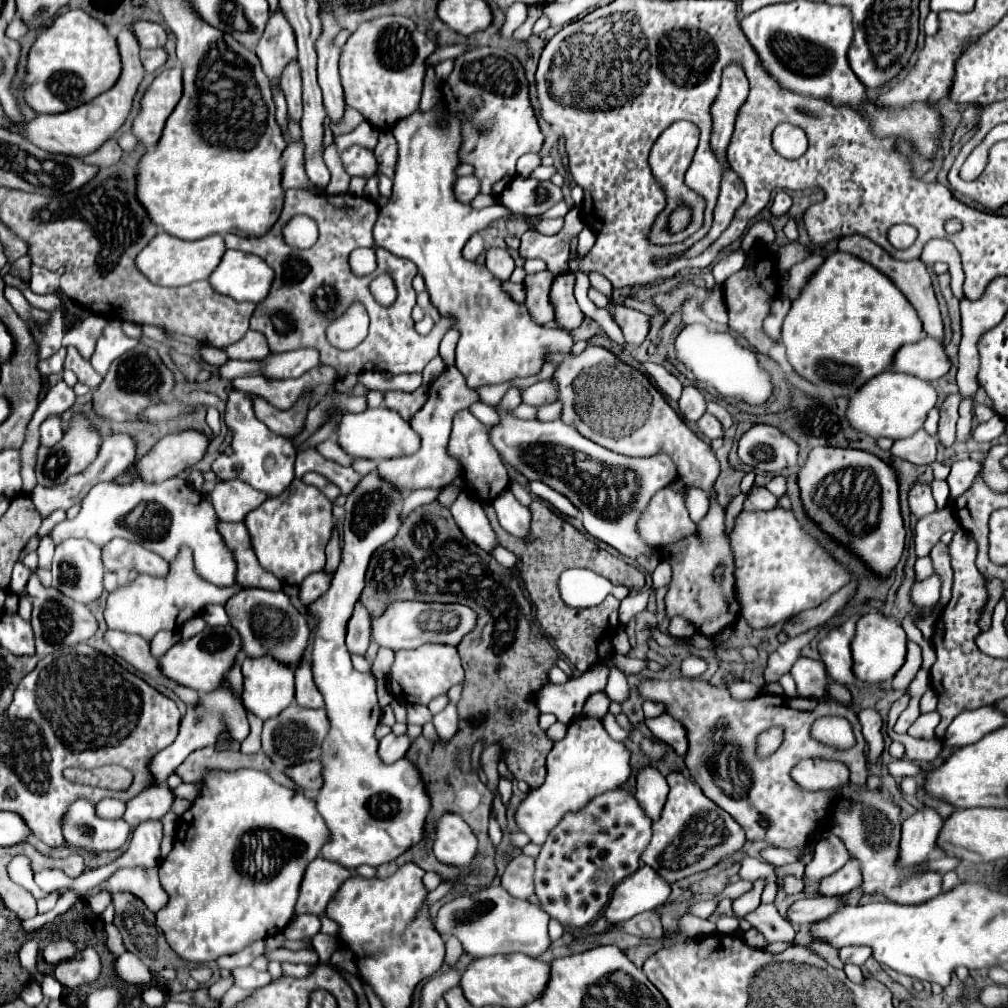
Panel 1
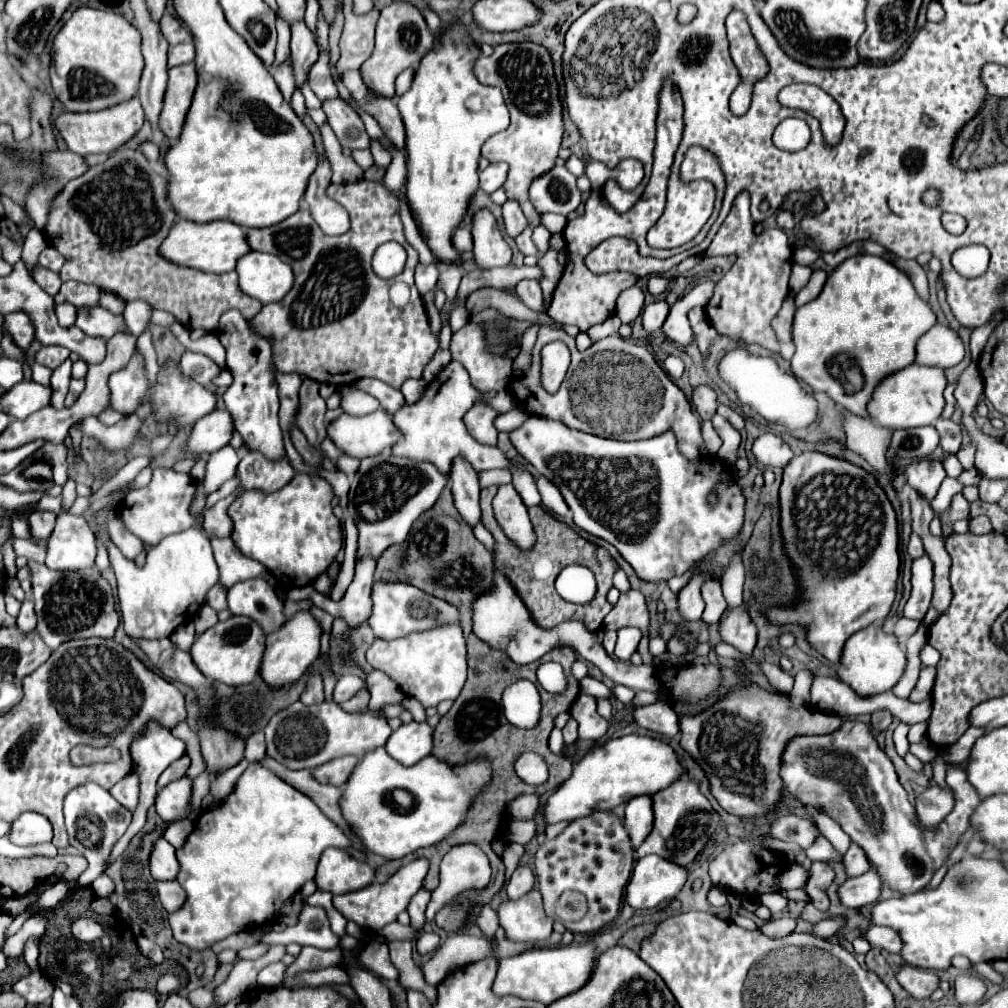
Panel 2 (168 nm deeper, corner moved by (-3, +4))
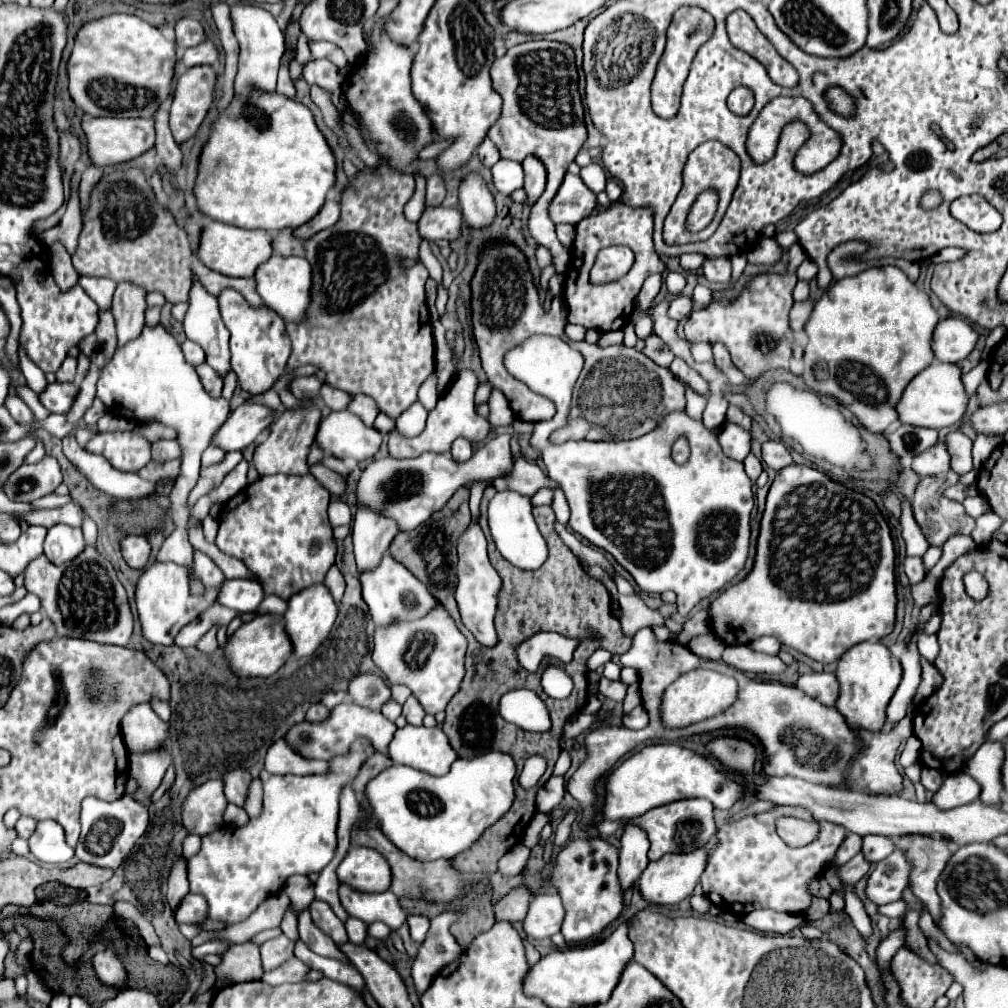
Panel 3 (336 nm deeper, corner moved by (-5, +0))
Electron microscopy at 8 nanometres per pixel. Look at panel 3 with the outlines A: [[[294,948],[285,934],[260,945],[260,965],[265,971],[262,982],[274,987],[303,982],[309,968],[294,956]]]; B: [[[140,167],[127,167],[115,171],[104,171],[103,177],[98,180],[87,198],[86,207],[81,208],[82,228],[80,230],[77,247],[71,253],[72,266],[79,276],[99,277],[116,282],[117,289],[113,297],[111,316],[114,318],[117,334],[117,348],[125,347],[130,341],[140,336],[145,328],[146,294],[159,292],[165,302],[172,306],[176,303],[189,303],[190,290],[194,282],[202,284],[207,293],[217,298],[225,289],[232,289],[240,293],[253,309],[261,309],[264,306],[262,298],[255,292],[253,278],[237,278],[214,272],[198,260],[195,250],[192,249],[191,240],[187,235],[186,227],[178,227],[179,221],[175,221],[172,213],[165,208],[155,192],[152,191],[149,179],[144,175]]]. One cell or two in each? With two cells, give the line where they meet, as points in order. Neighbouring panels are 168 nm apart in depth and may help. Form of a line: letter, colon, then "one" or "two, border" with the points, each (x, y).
A: two, border (293, 956), (279, 964), (265, 972)
B: two, border (117, 284), (126, 281), (138, 286), (145, 294)

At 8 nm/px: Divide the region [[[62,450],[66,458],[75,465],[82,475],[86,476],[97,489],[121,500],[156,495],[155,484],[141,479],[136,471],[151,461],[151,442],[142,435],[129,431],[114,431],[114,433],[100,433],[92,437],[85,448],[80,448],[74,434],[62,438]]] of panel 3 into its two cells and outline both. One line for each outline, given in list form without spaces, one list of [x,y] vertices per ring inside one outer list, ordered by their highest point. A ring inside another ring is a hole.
[[[129,431],[95,434],[85,450],[89,453],[103,455],[115,469],[136,472],[151,461],[151,442],[142,435]]]
[[[74,434],[63,437],[61,443],[65,457],[103,493],[121,500],[156,495],[155,484],[141,479],[135,472],[115,469],[103,455],[89,453],[85,448],[80,448]]]

